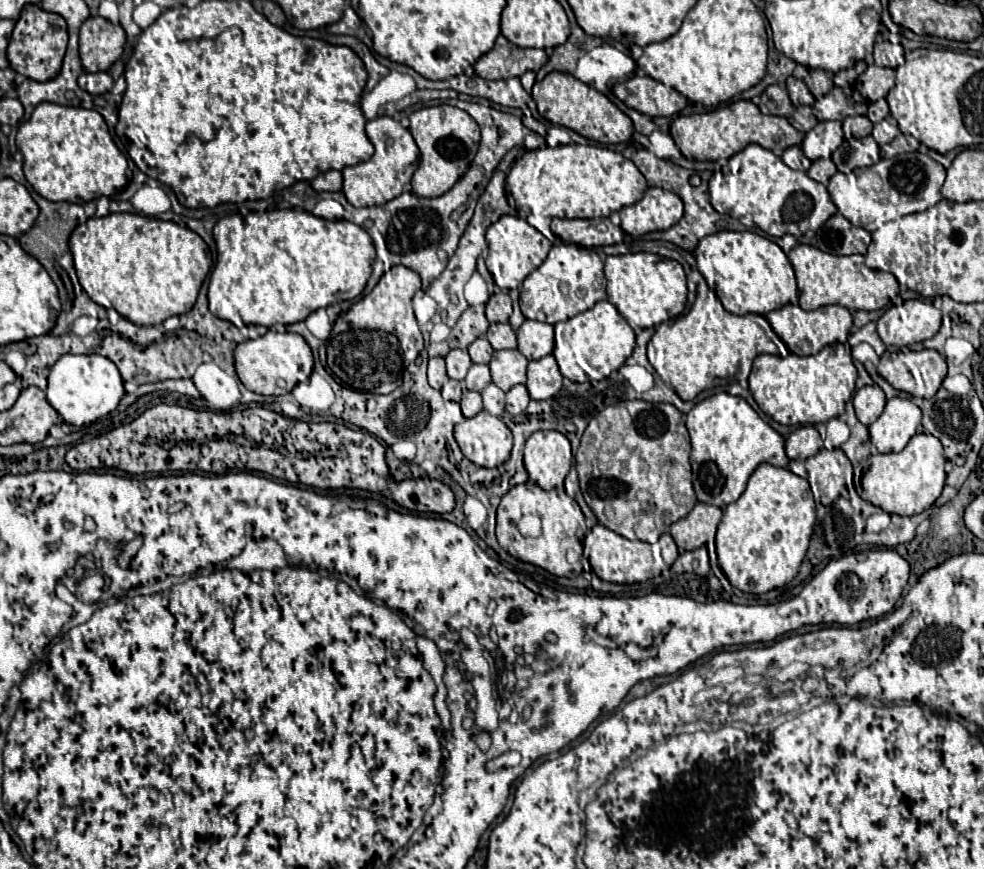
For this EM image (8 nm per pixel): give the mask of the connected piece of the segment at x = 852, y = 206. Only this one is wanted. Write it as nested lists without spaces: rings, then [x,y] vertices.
[[[902,153],[892,159],[880,159],[876,165],[866,169],[854,169],[854,173],[836,173],[827,190],[838,207],[840,215],[844,215],[854,227],[862,227],[866,231],[876,231],[882,223],[892,219],[926,211],[936,205],[942,195],[940,187],[944,185],[946,169],[922,153]]]

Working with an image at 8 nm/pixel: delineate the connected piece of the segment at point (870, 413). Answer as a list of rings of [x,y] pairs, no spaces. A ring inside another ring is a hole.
[[[878,385],[862,387],[854,395],[856,417],[860,419],[862,425],[874,423],[880,417],[880,413],[884,411],[884,405],[886,405],[886,397],[884,397],[884,391]]]

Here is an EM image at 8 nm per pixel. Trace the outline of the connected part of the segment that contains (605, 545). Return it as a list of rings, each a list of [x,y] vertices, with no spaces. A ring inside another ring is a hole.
[[[600,523],[596,527],[592,527],[590,533],[586,535],[584,549],[588,549],[588,559],[592,571],[602,581],[610,581],[610,583],[642,583],[642,581],[659,576],[663,570],[671,567],[662,557],[660,538],[654,544],[630,541]]]

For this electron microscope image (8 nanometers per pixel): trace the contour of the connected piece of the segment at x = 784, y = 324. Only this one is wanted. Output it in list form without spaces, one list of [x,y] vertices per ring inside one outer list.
[[[784,305],[782,309],[770,311],[766,319],[770,321],[774,333],[778,333],[782,341],[786,341],[786,347],[794,355],[814,355],[834,341],[844,343],[852,327],[852,313],[842,305],[826,305],[814,311],[804,311],[798,305]]]

